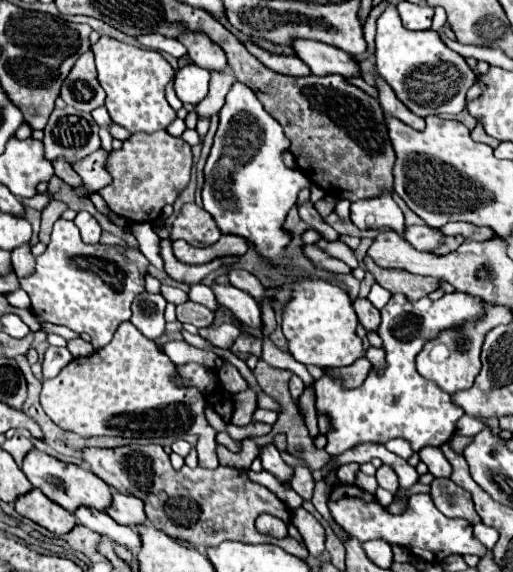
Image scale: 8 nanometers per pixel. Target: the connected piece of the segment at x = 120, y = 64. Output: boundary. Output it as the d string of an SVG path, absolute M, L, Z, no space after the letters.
M100 36L100 40L92 44L92 52L96 56L98 82L106 92L104 106L116 124L126 128L130 134L152 134L164 130L176 118L176 112L170 108L164 96L164 90L176 72L160 52L136 48L108 36Z

